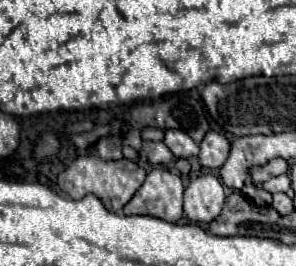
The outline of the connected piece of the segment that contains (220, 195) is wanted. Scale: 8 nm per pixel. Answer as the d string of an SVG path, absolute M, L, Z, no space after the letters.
M202 175L184 191L184 213L192 223L210 223L224 207L224 189L214 175Z

